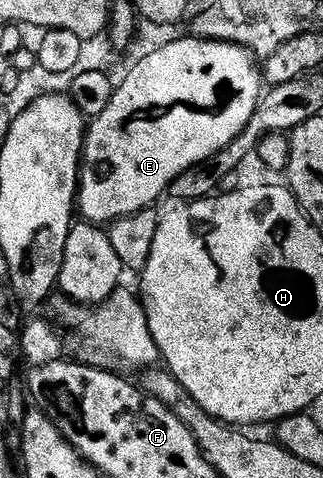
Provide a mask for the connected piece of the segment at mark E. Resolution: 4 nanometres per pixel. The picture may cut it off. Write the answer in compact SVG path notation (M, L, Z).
M191 36L178 38L175 42L163 41L156 48L152 56L144 56L134 62L135 66L122 78L122 83L113 87L113 94L108 100L108 106L99 115L92 118L88 129L85 131L85 146L82 149L80 181L78 183L76 210L79 215L83 214L85 221L90 224L109 224L120 218L126 218L129 214L138 214L141 210L149 210L155 205L161 194L169 191L170 185L178 176L194 166L207 162L212 155L220 152L228 146L236 136L252 120L252 112L256 112L258 99L264 93L263 75L251 53L243 46L231 45L229 42L215 42L208 39L198 39Z

